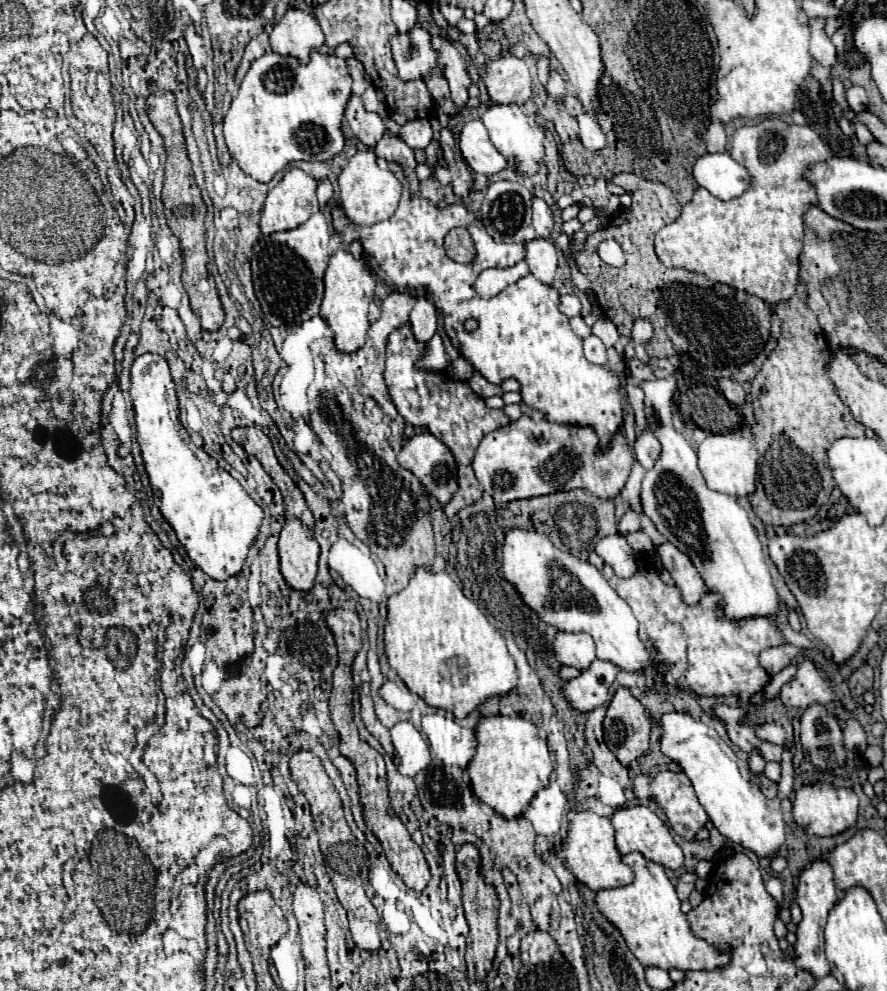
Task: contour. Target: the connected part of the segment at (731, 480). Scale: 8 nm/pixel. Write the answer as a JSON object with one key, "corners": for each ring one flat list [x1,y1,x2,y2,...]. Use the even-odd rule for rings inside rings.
{"corners":[[731,431,725,435,709,435,703,443,699,443,699,469,709,485,709,489,715,489,725,495,733,497,749,497,755,491,757,481,757,459,759,453,755,449,755,443,745,439,741,431]]}

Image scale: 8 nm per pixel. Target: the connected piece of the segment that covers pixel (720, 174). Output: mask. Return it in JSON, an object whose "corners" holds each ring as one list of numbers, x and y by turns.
{"corners":[[727,151,707,153,699,157,693,167,693,175,699,187,705,187,721,201,729,201,743,195,743,191,747,191,751,185,749,171,739,165]]}

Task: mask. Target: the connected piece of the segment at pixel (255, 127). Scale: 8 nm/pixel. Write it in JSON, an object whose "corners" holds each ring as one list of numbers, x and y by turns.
{"corners":[[315,51,307,65,279,53,255,59,225,115,223,133,229,153,247,175,263,183,291,161,331,161,345,145,341,121,351,85,345,59,335,55]]}

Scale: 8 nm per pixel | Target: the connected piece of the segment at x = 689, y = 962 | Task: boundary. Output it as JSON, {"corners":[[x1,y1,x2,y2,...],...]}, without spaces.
{"corners":[[629,853,623,857,623,863,633,867,635,881,625,887,617,889,605,889,597,891,597,907,603,915,607,915,621,935,627,941,627,947,631,953,645,965,645,967,659,967,665,971,681,969,681,971,693,971,693,969,721,969,731,963,731,951,719,949,711,945,705,939,695,937,691,933,687,915,681,911,681,901,675,893,673,883,665,875,665,867,659,863,649,861,641,853]]}

